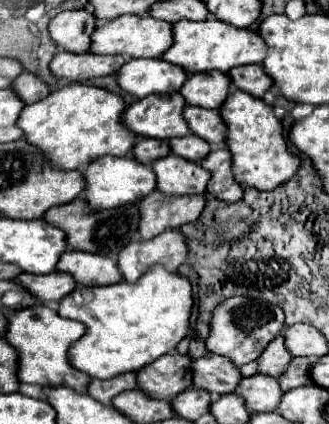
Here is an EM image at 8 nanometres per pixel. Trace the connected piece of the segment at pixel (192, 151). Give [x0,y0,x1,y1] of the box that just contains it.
[169,134,209,162]

